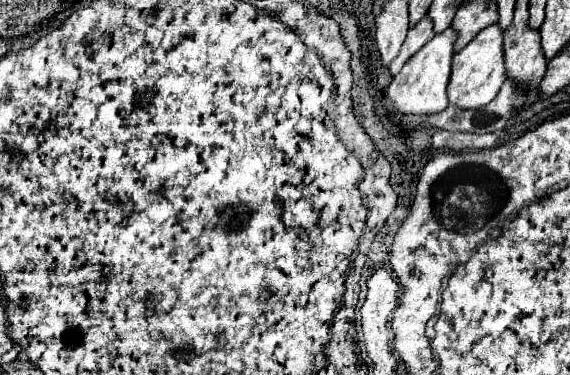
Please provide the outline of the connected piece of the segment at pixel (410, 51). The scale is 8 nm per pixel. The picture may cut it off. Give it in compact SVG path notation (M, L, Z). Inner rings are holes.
M429 16L421 18L413 28L409 28L409 34L407 34L407 38L405 38L405 42L403 42L397 58L389 64L391 74L393 74L393 76L399 74L401 68L403 68L403 64L405 64L417 50L421 50L433 36L435 36L435 32L433 32L433 22L429 20Z

